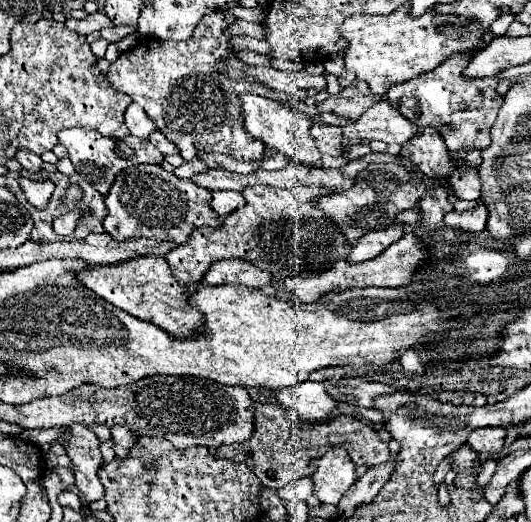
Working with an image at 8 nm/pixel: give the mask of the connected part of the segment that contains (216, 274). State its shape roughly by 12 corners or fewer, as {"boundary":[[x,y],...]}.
{"boundary":[[243,259],[211,265],[201,285],[265,289],[273,275]]}

